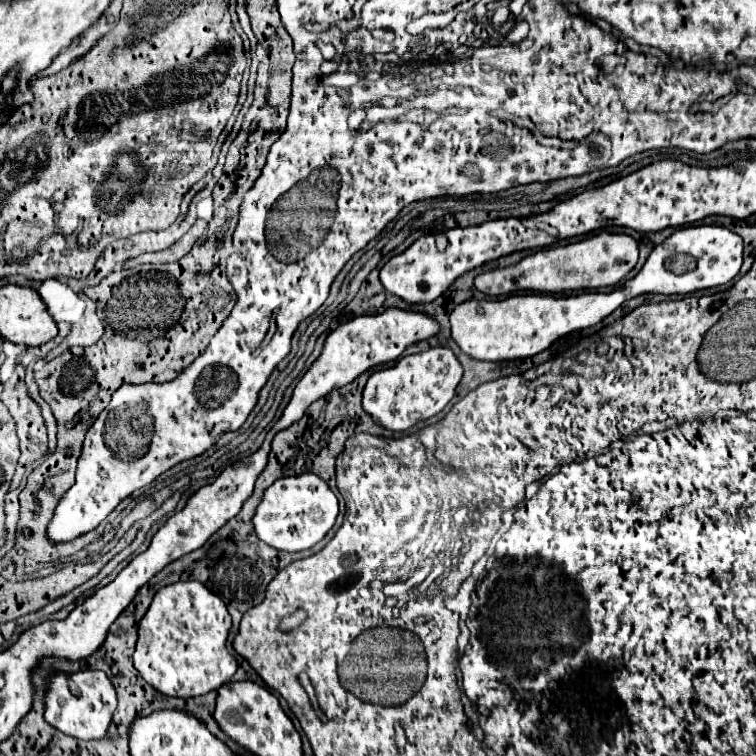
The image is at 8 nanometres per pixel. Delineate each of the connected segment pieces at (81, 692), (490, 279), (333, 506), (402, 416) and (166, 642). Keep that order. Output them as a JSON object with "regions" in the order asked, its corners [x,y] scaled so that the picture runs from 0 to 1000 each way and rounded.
{"regions":[[[[107,886],[94,894],[75,892],[67,897],[65,915],[60,921],[60,952],[83,971],[97,974],[102,979],[139,976],[152,937],[155,915],[147,897],[136,886]]],[[[795,307],[769,320],[708,333],[692,341],[681,352],[639,360],[628,368],[628,381],[644,392],[663,392],[689,384],[705,384],[705,386],[745,386],[763,381],[787,384],[821,373],[843,349],[843,339],[845,339],[845,328],[835,312]]],[[[403,624],[396,630],[377,630],[361,638],[351,648],[335,693],[340,709],[356,722],[377,730],[393,730],[419,720],[440,698],[446,680],[448,664],[435,640],[414,624]]],[[[575,458],[565,466],[533,471],[520,487],[496,489],[480,513],[480,540],[499,553],[509,566],[536,571],[557,556],[581,548],[602,524],[602,513],[610,505],[612,484],[594,460]]],[[[261,767],[229,770],[210,778],[184,823],[184,847],[176,865],[187,894],[218,921],[266,921],[287,913],[313,886],[311,868],[300,860],[306,815],[279,780]]]]}

